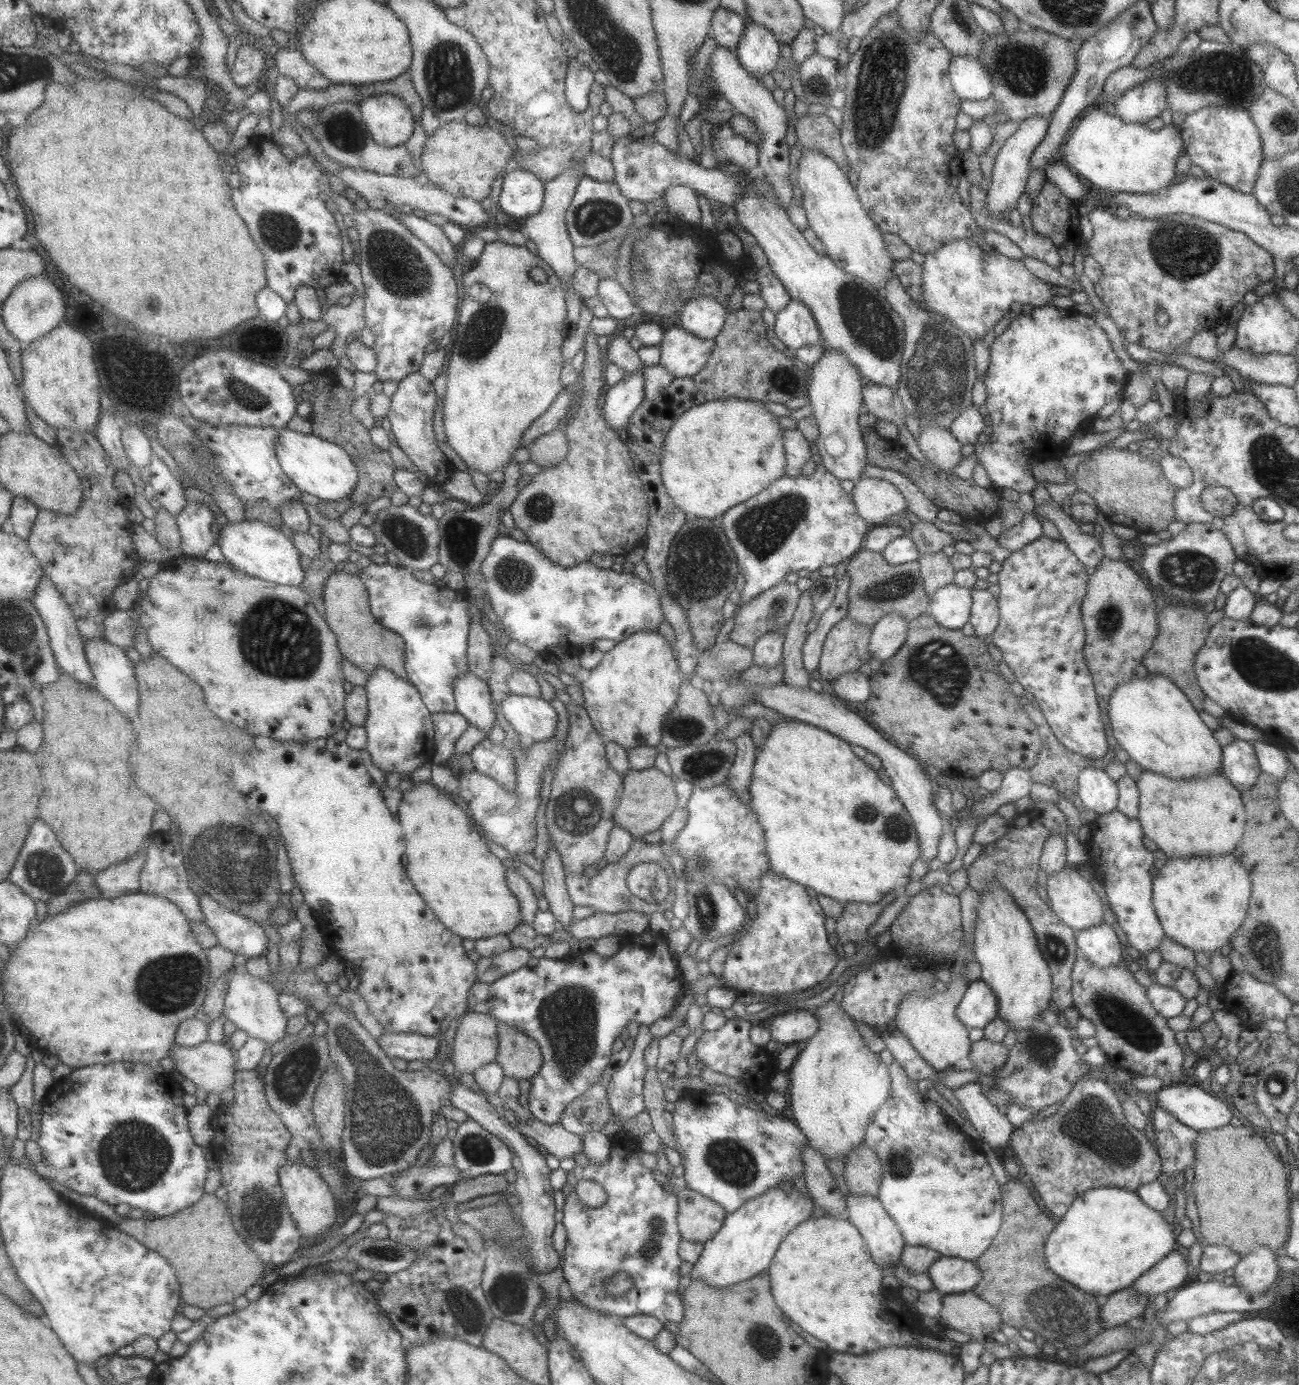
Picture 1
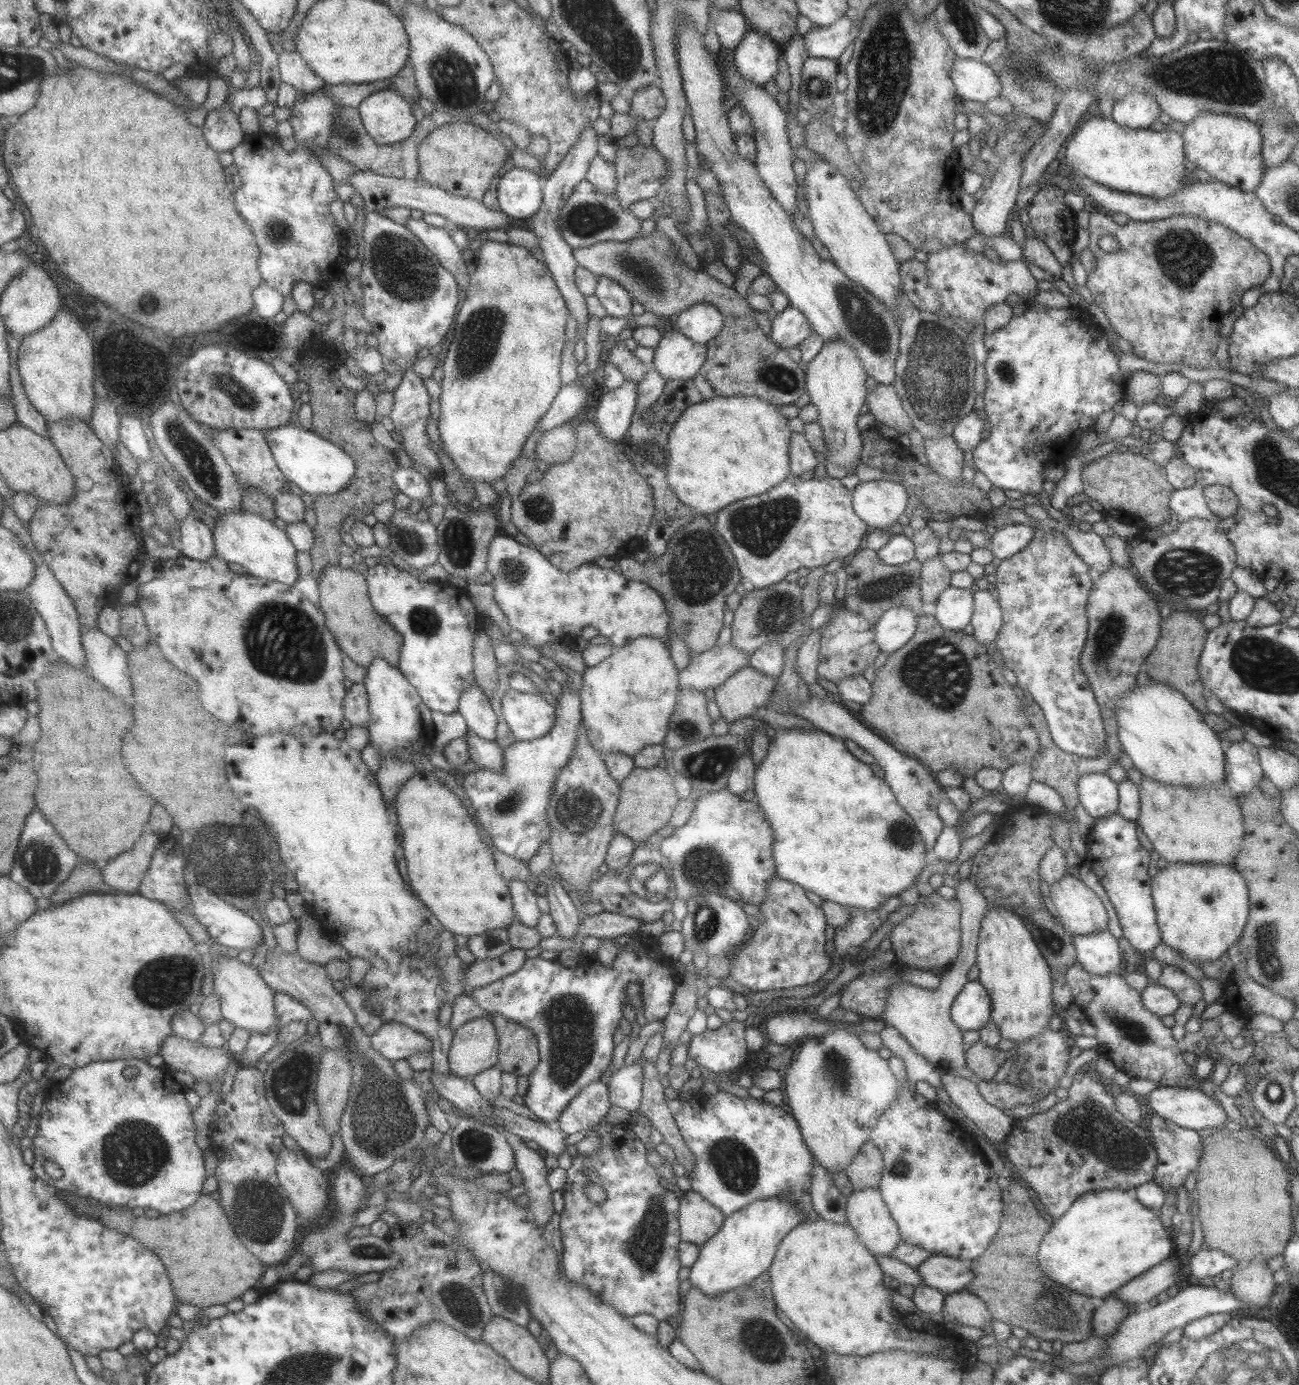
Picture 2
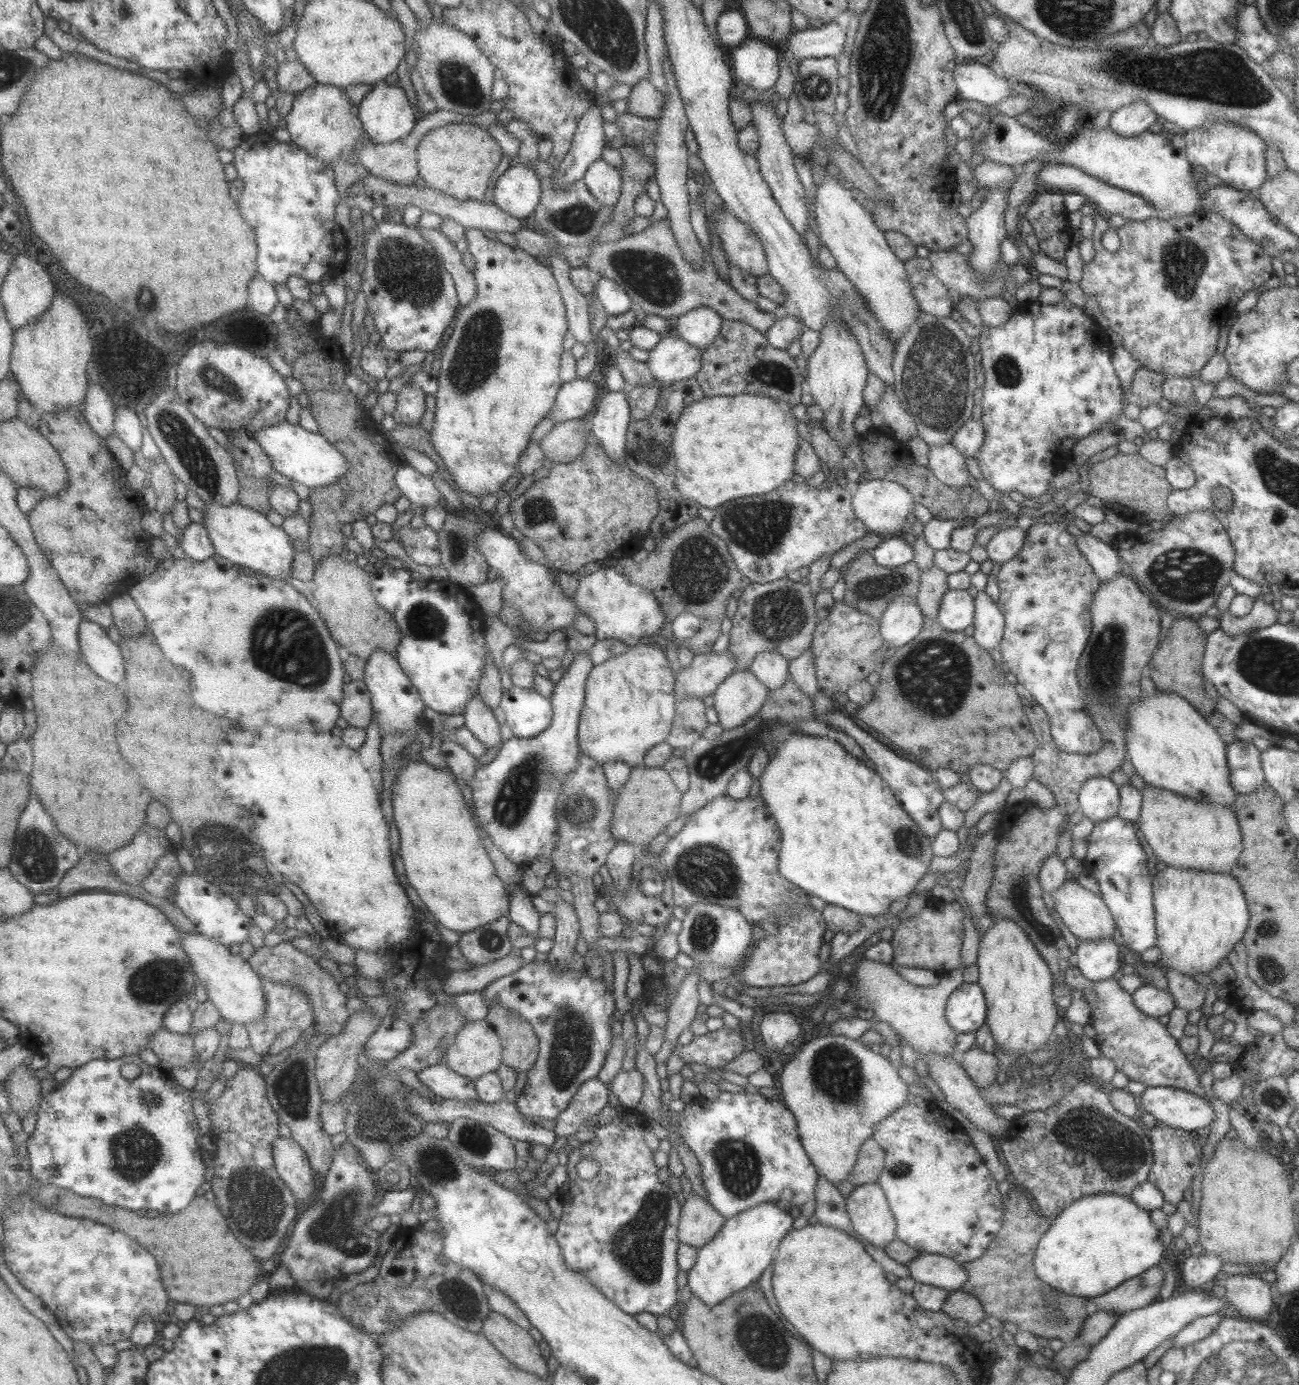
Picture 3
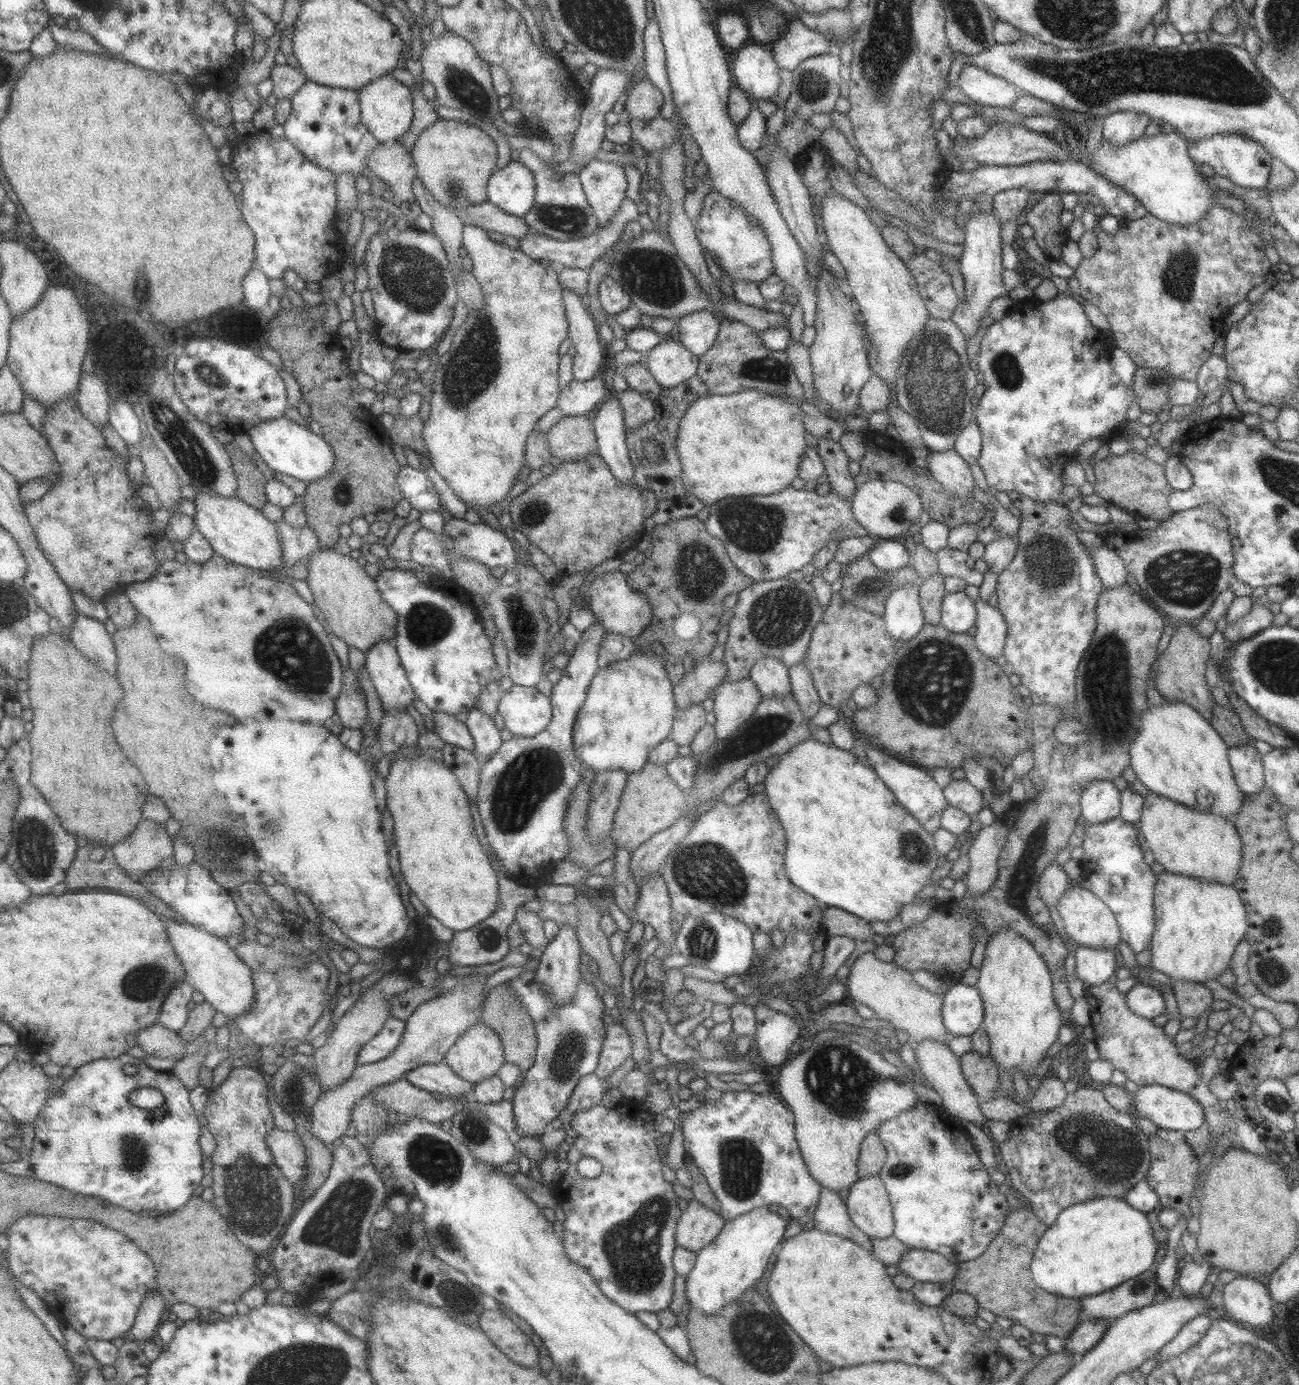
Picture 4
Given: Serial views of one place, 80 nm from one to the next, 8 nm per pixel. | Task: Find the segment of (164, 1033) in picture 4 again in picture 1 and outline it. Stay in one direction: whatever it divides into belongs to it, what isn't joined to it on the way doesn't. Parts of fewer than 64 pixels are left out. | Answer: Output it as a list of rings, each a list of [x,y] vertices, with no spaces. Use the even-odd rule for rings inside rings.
[[[205,1040],[195,1046],[188,1047],[173,1042],[168,1056],[174,1064],[174,1070],[181,1073],[184,1078],[190,1080],[195,1086],[203,1088],[207,1093],[220,1094],[227,1086],[233,1084],[235,1052],[229,1046],[221,1044],[221,1042],[213,1043]]]

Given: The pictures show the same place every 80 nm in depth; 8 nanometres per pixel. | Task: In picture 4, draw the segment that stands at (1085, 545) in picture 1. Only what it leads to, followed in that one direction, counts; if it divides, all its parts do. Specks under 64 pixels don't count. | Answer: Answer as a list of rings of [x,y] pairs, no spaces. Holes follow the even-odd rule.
[[[1102,545],[1088,548],[1090,550],[1097,576],[1105,588],[1119,588],[1126,584],[1127,569],[1124,562],[1114,553],[1114,550]]]

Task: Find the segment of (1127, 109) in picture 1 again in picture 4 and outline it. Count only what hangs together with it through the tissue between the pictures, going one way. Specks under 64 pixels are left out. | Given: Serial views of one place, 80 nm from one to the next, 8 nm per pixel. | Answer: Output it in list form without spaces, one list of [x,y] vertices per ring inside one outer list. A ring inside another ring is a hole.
[[[1117,111],[1102,119],[1102,140],[1112,148],[1121,148],[1127,142],[1141,137],[1153,122],[1146,114],[1127,111]]]

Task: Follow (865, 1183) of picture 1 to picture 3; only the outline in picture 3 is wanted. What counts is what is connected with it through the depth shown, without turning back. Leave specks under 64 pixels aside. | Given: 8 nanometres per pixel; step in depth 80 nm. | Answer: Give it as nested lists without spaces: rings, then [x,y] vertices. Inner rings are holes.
[[[867,1138],[860,1147],[857,1161],[850,1173],[850,1182],[856,1187],[866,1182],[876,1182],[884,1168],[883,1150],[872,1138]]]

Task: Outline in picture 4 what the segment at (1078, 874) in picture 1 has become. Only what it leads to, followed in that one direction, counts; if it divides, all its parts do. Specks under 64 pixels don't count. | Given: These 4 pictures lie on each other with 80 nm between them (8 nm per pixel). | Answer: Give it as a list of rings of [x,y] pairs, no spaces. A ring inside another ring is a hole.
[[[1072,884],[1059,898],[1056,910],[1063,922],[1063,927],[1069,939],[1077,946],[1095,950],[1113,950],[1119,944],[1119,928],[1110,908],[1092,892]]]

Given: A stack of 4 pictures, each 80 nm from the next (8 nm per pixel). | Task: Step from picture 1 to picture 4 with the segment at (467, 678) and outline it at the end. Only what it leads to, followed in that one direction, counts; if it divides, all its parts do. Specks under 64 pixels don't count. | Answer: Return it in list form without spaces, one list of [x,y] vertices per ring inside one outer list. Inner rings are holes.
[[[473,708],[466,714],[464,724],[473,739],[472,753],[480,762],[491,758],[502,743],[500,731],[495,728],[493,720]]]

